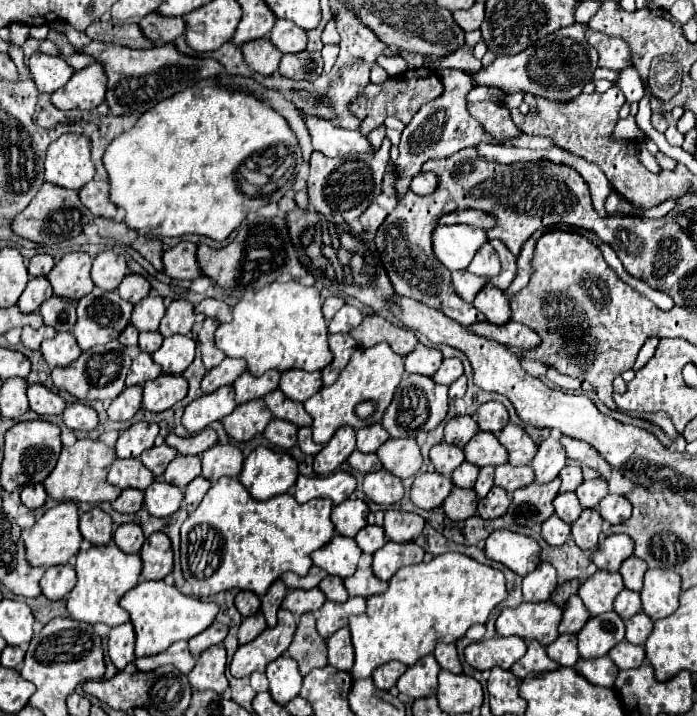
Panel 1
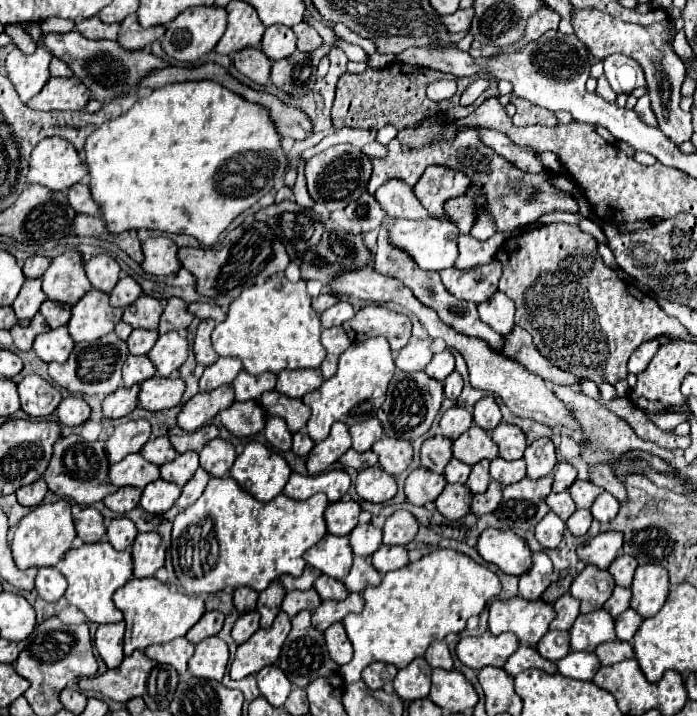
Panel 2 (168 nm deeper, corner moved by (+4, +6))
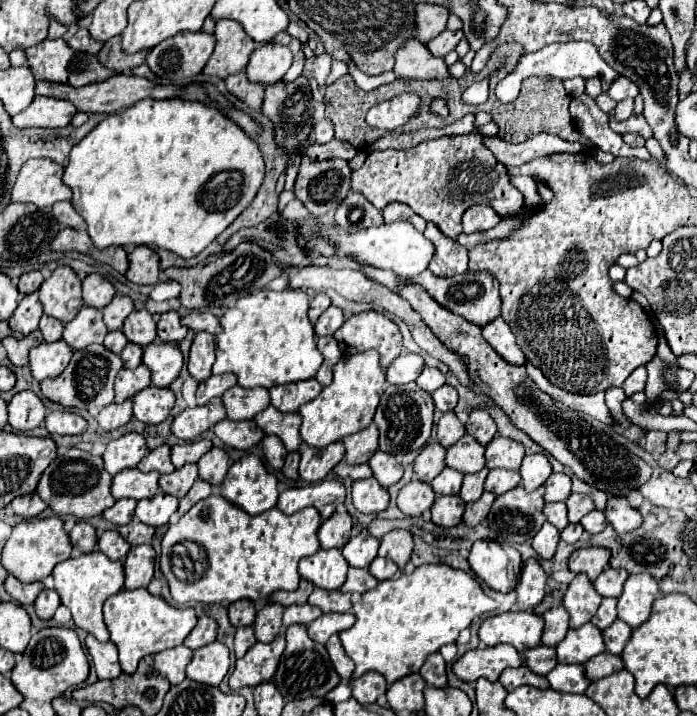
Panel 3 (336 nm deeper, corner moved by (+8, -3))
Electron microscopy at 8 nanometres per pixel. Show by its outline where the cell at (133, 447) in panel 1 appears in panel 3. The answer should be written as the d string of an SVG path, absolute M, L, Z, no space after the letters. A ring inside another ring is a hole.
M131 432L117 440L111 440L103 454L105 468L111 474L121 472L123 468L133 468L145 456L145 448L147 448L145 438L137 432Z

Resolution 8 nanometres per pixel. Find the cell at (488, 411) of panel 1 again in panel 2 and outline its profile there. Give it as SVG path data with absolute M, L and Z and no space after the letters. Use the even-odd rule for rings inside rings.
M491 395L483 397L481 401L475 403L473 421L485 431L491 431L501 423L501 411L499 411L499 407L497 407L497 403L495 403L495 399Z

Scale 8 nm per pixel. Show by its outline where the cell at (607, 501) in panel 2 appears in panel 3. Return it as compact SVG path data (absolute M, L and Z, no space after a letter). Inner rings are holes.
M593 510L589 512L587 516L581 518L581 526L589 532L589 534L599 534L605 530L607 526L607 520L605 520L605 514L601 510Z

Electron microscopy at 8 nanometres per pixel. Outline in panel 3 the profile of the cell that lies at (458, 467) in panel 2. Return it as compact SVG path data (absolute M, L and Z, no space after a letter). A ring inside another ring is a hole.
M445 468L433 482L433 490L437 496L443 496L443 494L459 494L459 488L461 488L461 482L463 482L463 474L457 472L457 470L451 470L451 468Z

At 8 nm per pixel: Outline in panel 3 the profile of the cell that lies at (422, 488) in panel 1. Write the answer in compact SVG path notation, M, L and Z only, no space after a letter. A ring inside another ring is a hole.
M411 480L399 490L397 506L405 516L421 516L425 510L431 510L435 502L435 492L429 484L421 480Z

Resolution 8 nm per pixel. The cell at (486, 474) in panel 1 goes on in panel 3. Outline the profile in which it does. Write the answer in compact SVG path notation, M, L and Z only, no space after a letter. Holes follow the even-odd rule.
M483 468L481 472L477 474L467 474L465 480L463 480L463 486L461 486L461 492L459 496L465 500L465 502L473 502L477 498L481 498L481 494L485 492L483 490L483 482L485 482L485 476L487 476L487 468Z

